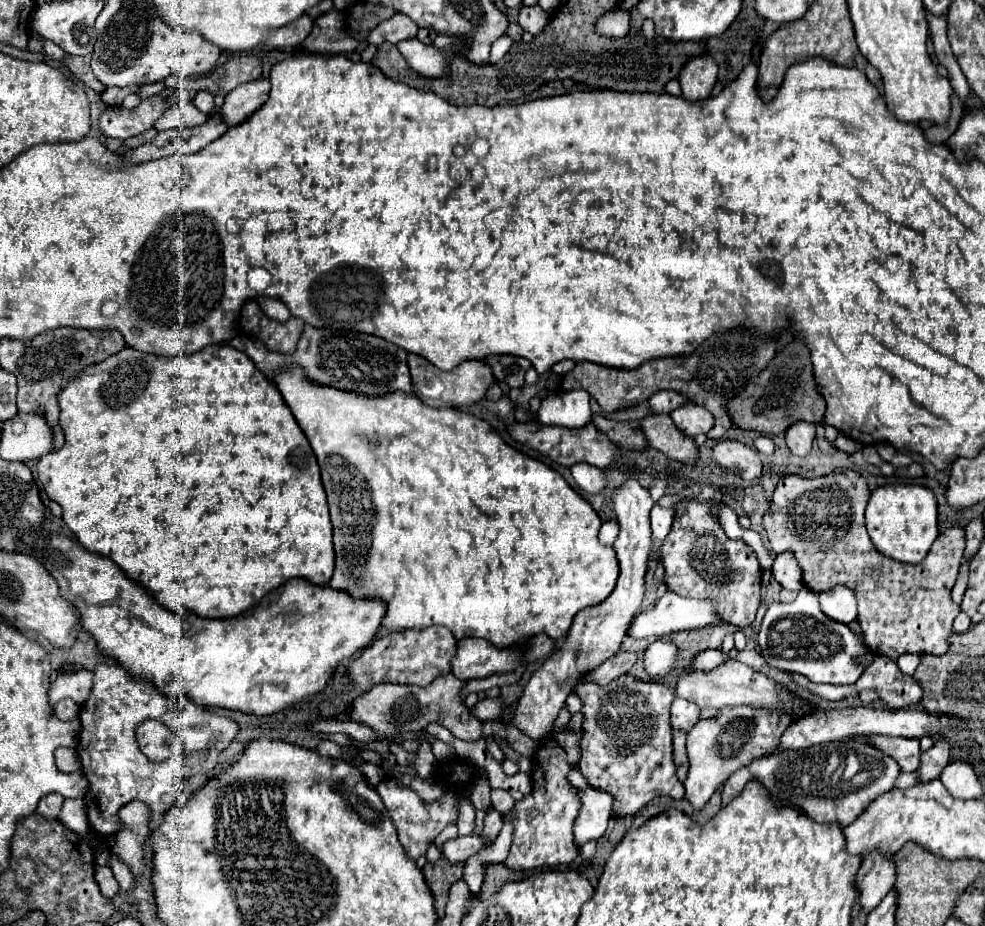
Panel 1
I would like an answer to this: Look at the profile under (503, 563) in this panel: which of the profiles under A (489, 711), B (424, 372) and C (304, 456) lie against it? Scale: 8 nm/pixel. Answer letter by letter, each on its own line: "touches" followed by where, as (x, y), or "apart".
A: apart
B: touches (431, 405)
C: touches (319, 472)

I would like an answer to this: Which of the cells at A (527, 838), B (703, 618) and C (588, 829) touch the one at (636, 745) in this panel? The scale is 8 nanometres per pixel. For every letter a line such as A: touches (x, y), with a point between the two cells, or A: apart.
A: touches (580, 748)
B: apart
C: touches (608, 793)

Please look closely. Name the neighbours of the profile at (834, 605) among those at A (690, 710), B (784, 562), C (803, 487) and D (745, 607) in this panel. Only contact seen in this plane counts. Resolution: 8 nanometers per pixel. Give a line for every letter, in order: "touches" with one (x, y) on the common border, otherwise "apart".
A: apart
B: apart
C: touches (848, 587)
D: apart

